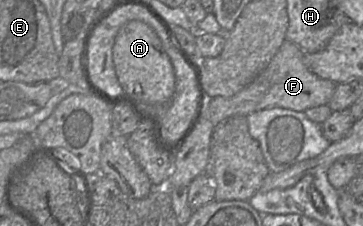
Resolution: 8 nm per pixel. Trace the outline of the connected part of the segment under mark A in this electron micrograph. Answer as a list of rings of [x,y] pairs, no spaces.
[[[133,20],[118,31],[112,50],[113,63],[123,94],[141,109],[167,105],[175,93],[175,73],[170,58],[155,31],[142,21]]]

